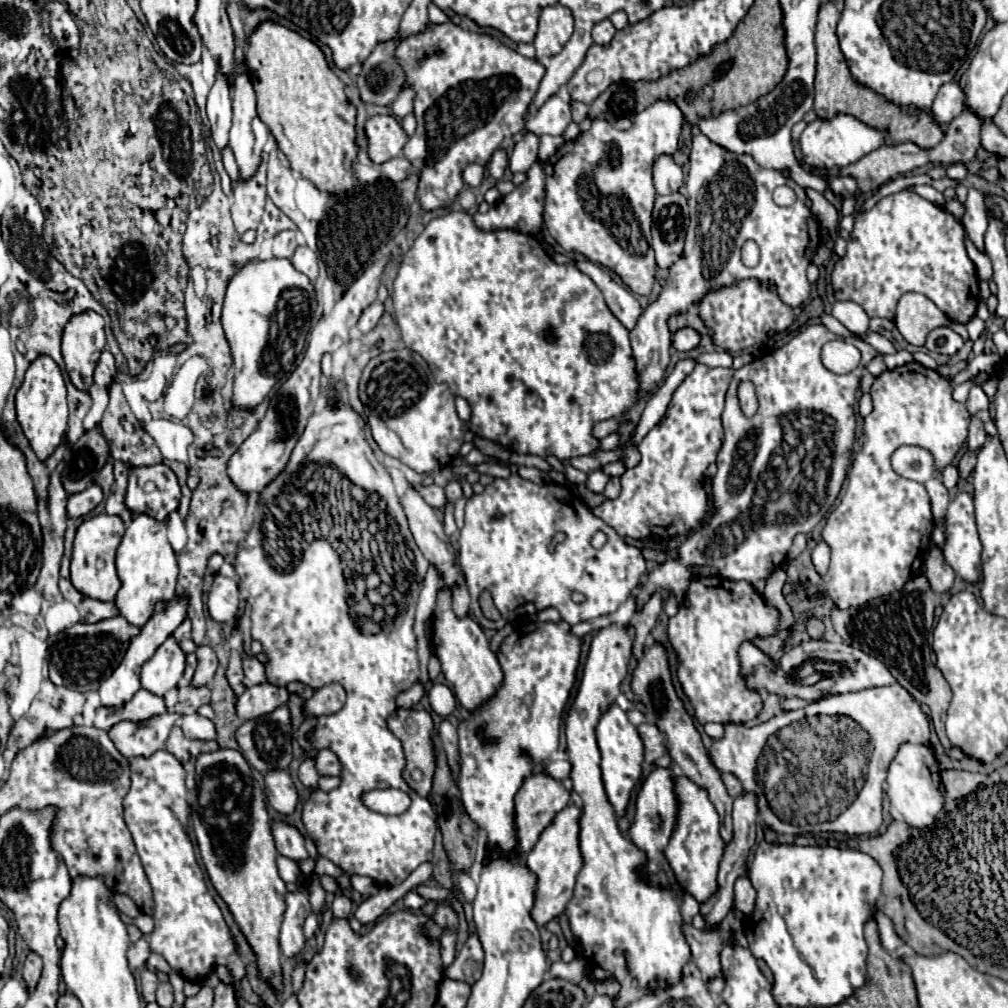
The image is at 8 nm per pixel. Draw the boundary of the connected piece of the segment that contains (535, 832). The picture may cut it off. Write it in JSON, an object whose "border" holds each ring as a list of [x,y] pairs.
{"border":[[[546,771],[534,773],[522,783],[516,795],[516,829],[518,829],[518,839],[520,839],[520,845],[518,845],[520,855],[526,855],[534,847],[540,833],[550,823],[554,823],[554,815],[558,815],[558,811],[562,811],[568,803],[570,803],[570,791],[562,785],[562,781],[550,777]]]}

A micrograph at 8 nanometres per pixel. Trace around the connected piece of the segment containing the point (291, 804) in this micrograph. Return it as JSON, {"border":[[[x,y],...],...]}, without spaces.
{"border":[[[286,771],[266,773],[266,797],[278,813],[292,815],[298,803],[298,793],[292,783],[292,777]]]}

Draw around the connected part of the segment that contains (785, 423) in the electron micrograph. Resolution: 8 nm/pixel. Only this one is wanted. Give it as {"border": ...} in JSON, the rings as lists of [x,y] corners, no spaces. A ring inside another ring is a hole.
{"border":[[[810,325],[804,331],[800,331],[796,337],[792,337],[786,345],[780,349],[774,349],[752,363],[744,365],[742,369],[734,371],[734,379],[726,393],[726,407],[722,413],[722,425],[724,425],[724,445],[718,453],[718,473],[712,479],[712,507],[714,513],[694,531],[690,531],[684,539],[684,543],[678,549],[678,561],[666,561],[658,565],[654,571],[648,573],[646,583],[638,589],[636,595],[636,611],[642,611],[648,599],[664,589],[668,591],[678,603],[686,597],[688,585],[692,581],[692,567],[696,565],[710,565],[720,571],[722,577],[730,581],[748,581],[754,585],[758,579],[770,577],[770,573],[786,559],[786,553],[790,549],[792,539],[798,533],[810,533],[818,521],[824,517],[828,507],[836,501],[840,487],[846,479],[846,471],[852,463],[852,445],[854,445],[854,429],[856,429],[856,417],[854,417],[854,401],[856,391],[860,386],[860,380],[864,368],[874,357],[882,357],[888,369],[902,367],[912,361],[912,353],[898,349],[892,355],[878,353],[872,345],[858,337],[848,337],[846,341],[856,345],[862,353],[860,366],[845,375],[830,373],[820,361],[822,345],[828,343],[828,337],[834,337],[828,333],[824,325]],[[742,381],[750,381],[756,387],[758,397],[758,411],[752,417],[746,417],[740,409],[738,401],[738,385]]]}

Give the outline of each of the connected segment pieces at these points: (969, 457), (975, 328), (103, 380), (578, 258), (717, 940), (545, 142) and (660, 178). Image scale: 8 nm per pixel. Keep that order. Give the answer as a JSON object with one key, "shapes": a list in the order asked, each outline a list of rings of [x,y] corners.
{"shapes":[[[[980,450],[972,453],[971,451],[967,451],[964,454],[964,457],[960,459],[960,465],[958,465],[958,469],[960,469],[960,479],[966,479],[970,473],[972,473],[977,460],[977,455]]],[[[977,315],[972,317],[972,319],[967,323],[968,335],[973,341],[976,341],[985,329],[985,322]]],[[[104,349],[98,365],[96,365],[96,371],[94,371],[94,383],[100,387],[100,389],[110,389],[110,383],[114,381],[116,377],[116,367],[114,367],[114,357],[108,349]]],[[[574,255],[574,265],[592,277],[592,281],[598,285],[598,289],[602,291],[604,299],[606,299],[606,305],[608,309],[612,311],[612,315],[626,327],[626,329],[632,329],[642,313],[642,307],[638,303],[638,299],[634,297],[632,291],[628,291],[626,287],[618,285],[606,271],[602,271],[598,265],[594,265],[592,261],[588,259],[582,259],[582,255]]],[[[730,911],[728,917],[718,925],[718,929],[694,929],[690,923],[684,923],[684,937],[692,949],[692,959],[704,975],[704,981],[720,977],[720,959],[718,953],[730,941],[730,931],[740,929],[742,913]]],[[[542,135],[540,137],[540,151],[538,151],[538,159],[546,161],[550,155],[554,155],[554,151],[564,143],[564,137],[552,137],[552,135]]],[[[662,155],[656,159],[654,163],[654,187],[658,195],[668,195],[680,189],[684,181],[684,173],[682,169],[674,163],[672,157]]]]}

